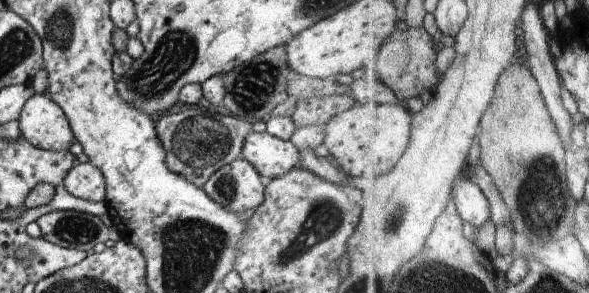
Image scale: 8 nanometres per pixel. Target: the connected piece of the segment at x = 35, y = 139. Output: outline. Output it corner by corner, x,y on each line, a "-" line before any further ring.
47,94
30,97
17,121
21,136
35,147
60,152
76,142
64,111

